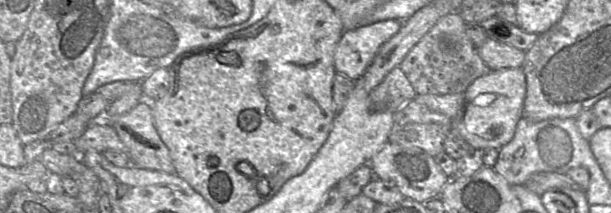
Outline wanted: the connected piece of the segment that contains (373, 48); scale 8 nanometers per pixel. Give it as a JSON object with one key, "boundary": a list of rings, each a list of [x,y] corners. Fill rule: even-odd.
{"boundary":[[[388,19],[344,30],[334,52],[334,67],[352,81],[363,76],[380,47],[393,37],[402,22]]]}

